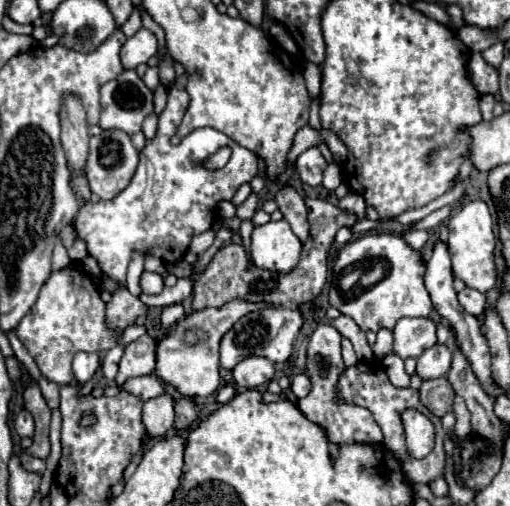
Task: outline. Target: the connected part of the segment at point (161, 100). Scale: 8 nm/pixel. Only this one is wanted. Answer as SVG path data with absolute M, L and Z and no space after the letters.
M158 84L158 88L154 90L154 112L156 114L160 114L162 110L164 110L164 106L166 106L166 96L168 96L168 88L164 86L164 84Z

